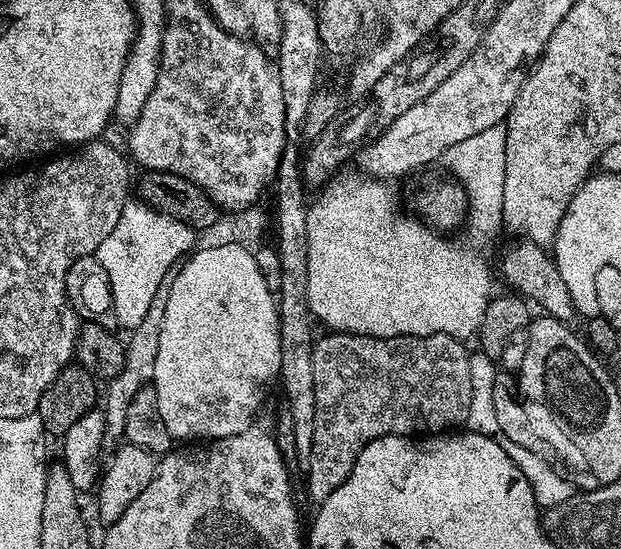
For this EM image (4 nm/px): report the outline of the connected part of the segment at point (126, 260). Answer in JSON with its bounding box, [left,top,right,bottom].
[94,199,197,331]

